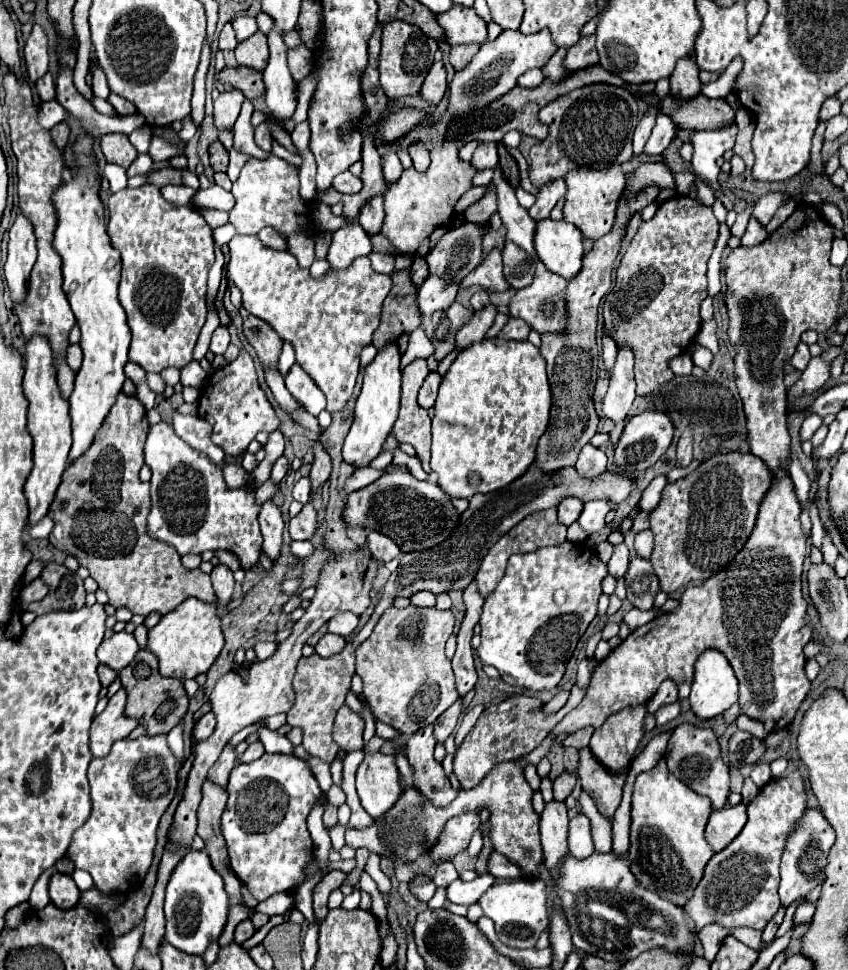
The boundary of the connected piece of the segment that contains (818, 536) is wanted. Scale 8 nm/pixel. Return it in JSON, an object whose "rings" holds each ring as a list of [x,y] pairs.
{"rings":[[[811,504],[811,522],[813,522],[813,530],[811,530],[811,544],[813,544],[817,550],[821,550],[821,544],[823,544],[823,526],[821,526],[819,518],[817,518],[817,510],[815,510],[813,504]]]}

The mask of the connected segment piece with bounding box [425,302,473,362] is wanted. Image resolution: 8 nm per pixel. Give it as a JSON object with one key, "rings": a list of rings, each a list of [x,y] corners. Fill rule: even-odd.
{"rings":[[[453,302],[447,310],[435,312],[431,320],[425,324],[425,332],[429,340],[435,346],[435,360],[443,360],[455,346],[455,334],[457,330],[471,320],[473,310],[461,306],[459,302]]]}

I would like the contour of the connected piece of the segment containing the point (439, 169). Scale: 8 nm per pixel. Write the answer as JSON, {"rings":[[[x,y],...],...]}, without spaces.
{"rings":[[[439,140],[439,146],[431,152],[431,166],[427,172],[409,168],[403,170],[395,184],[389,184],[385,192],[385,224],[381,234],[391,240],[399,254],[427,256],[449,230],[455,202],[471,188],[471,178],[477,172],[469,162],[459,160],[459,148],[459,140]]]}

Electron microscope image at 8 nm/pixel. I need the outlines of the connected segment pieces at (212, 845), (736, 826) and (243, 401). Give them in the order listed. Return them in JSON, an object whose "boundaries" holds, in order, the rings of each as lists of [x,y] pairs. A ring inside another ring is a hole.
{"boundaries":[[[[207,780],[203,784],[203,800],[201,800],[199,812],[197,812],[197,820],[199,820],[197,836],[201,836],[201,840],[205,842],[205,852],[209,854],[213,868],[225,880],[227,894],[231,896],[231,900],[241,902],[241,882],[229,870],[227,846],[225,846],[221,828],[219,828],[225,804],[227,804],[227,792]]],[[[743,802],[737,806],[713,810],[705,828],[705,840],[709,842],[713,852],[719,852],[721,848],[727,848],[731,840],[735,840],[745,822],[747,822],[747,812]]],[[[241,350],[235,362],[215,370],[205,380],[199,396],[199,416],[213,426],[211,440],[231,458],[243,454],[249,442],[255,440],[257,432],[275,432],[279,428],[279,418],[275,416],[273,406],[257,382],[253,358],[247,354],[247,350]]]]}

